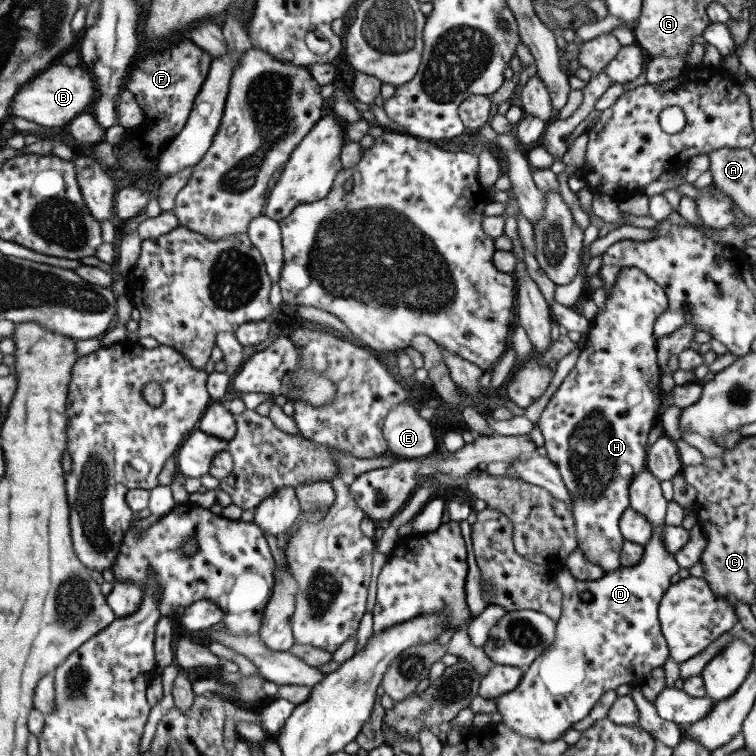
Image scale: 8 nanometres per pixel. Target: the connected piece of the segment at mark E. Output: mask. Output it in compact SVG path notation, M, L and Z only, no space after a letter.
M407 399L385 415L382 435L397 459L420 459L438 449L428 420L417 415Z

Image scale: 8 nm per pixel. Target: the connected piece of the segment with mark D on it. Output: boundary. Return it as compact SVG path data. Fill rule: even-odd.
M657 526L653 529L649 542L642 546L640 559L630 567L621 566L590 581L573 578L565 566L554 571L562 600L553 642L522 671L515 689L504 692L494 700L496 712L501 715L501 724L525 738L535 738L543 742L557 740L565 730L571 729L572 724L589 714L601 694L607 690L615 690L621 684L639 687L650 670L665 662L668 648L657 619L658 605L663 593L669 588L669 578L677 574L680 566L661 542L663 528L664 526ZM581 592L589 592L591 597L587 602L581 601Z

